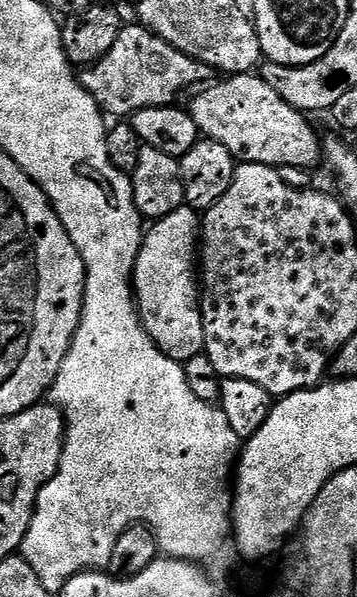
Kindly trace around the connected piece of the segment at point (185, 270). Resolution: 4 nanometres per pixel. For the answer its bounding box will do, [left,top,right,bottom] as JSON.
[133,205,205,363]

